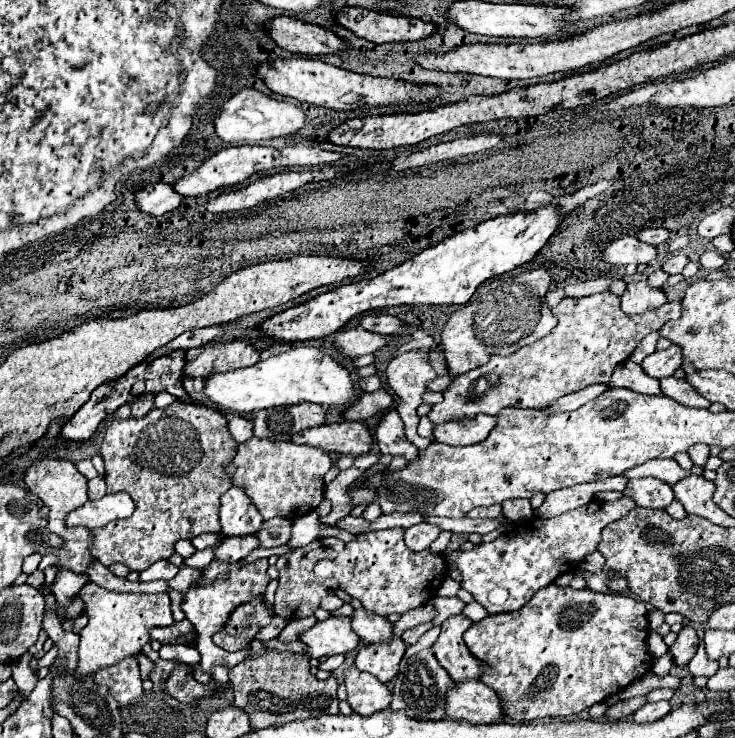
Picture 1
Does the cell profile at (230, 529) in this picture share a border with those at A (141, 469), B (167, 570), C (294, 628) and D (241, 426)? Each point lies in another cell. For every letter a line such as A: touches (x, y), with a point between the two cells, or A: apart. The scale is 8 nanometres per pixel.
A: touches (219, 507)
B: apart
C: apart
D: apart

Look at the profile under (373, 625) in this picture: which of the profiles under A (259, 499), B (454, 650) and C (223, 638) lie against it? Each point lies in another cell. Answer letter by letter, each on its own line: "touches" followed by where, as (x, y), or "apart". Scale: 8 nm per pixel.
A: apart
B: apart
C: apart

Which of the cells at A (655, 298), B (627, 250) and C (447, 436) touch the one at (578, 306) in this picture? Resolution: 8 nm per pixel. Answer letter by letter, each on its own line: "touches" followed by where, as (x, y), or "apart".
A: touches (637, 313)
B: apart
C: touches (466, 418)

